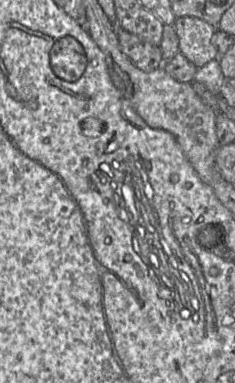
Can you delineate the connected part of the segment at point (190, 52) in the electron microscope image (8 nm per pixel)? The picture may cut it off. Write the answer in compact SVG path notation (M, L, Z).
M191 16L176 17L174 27L179 38L179 52L197 68L219 58L212 36L217 27Z

